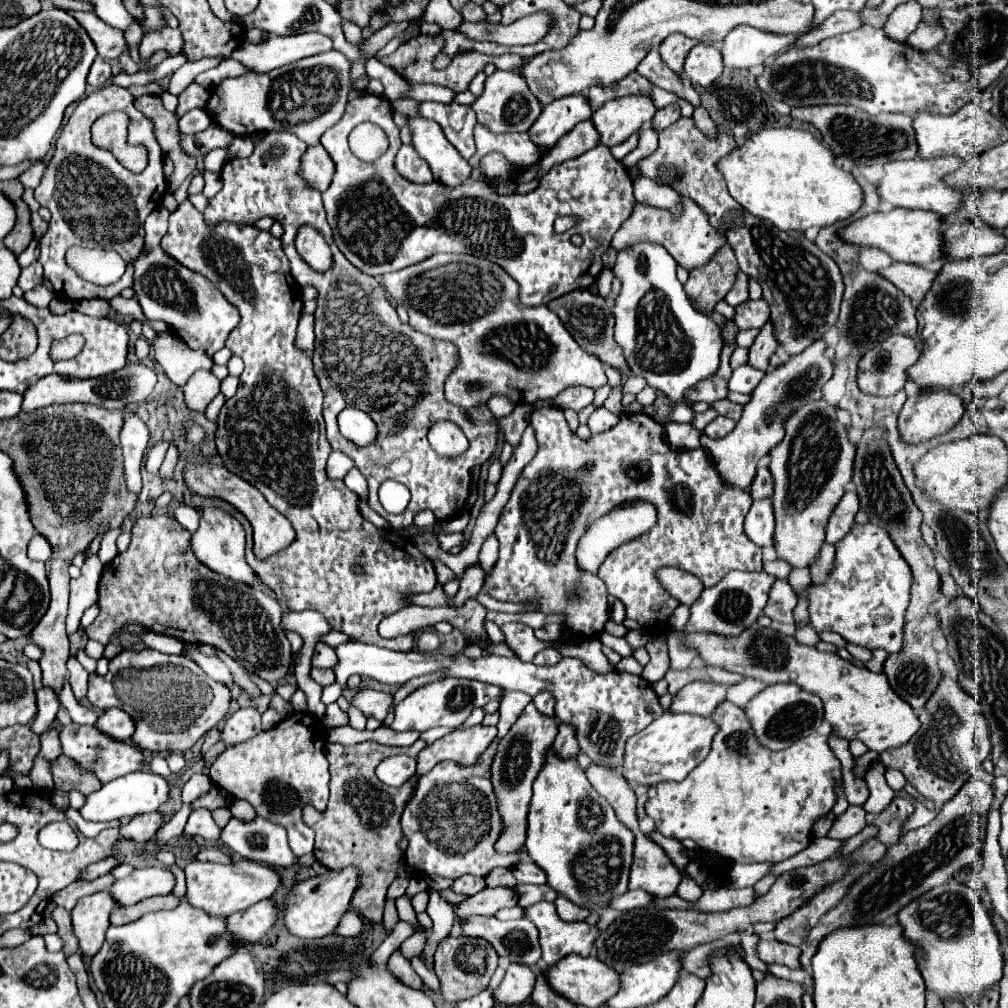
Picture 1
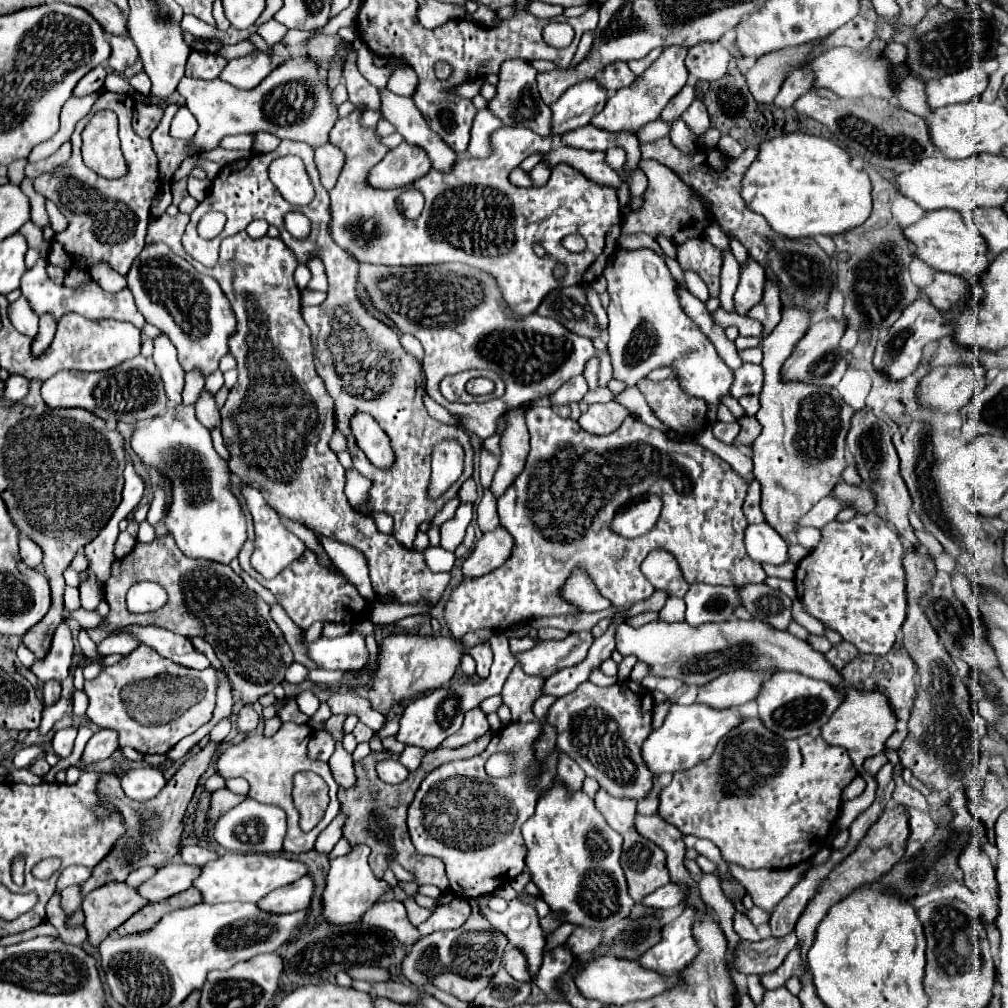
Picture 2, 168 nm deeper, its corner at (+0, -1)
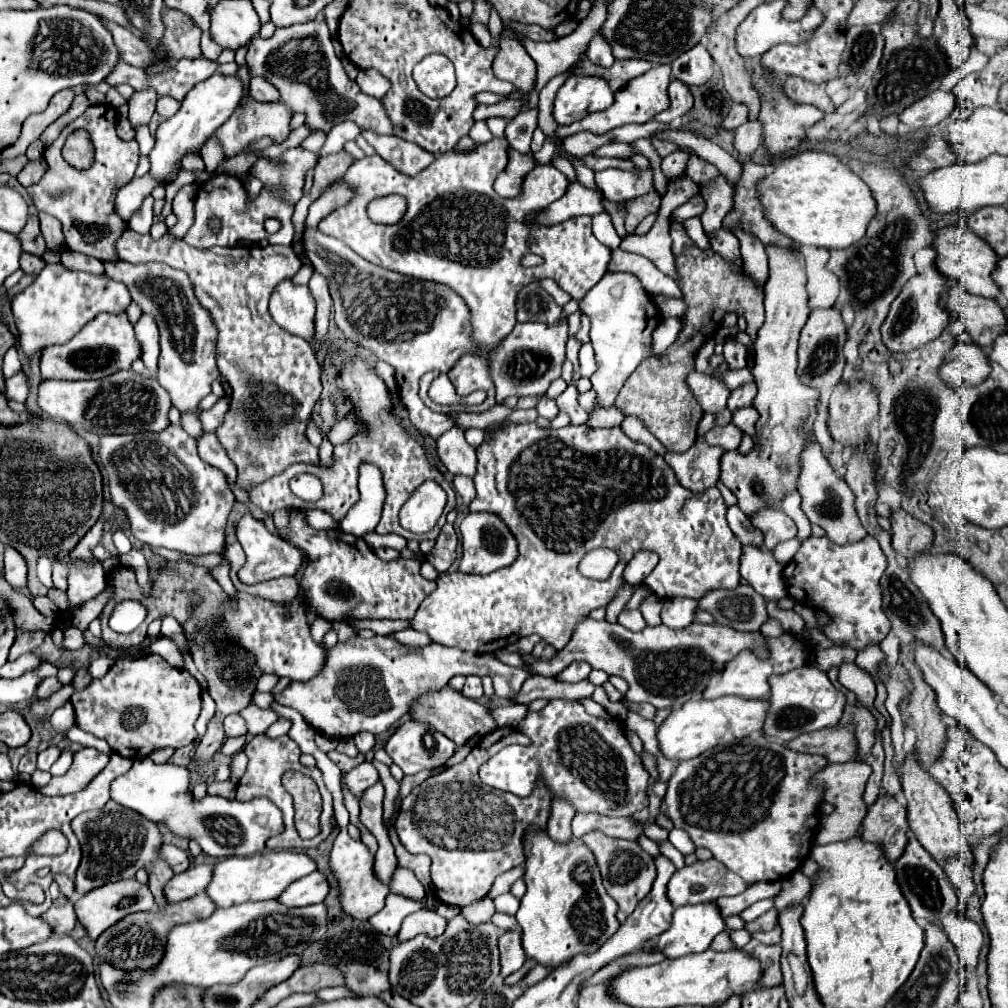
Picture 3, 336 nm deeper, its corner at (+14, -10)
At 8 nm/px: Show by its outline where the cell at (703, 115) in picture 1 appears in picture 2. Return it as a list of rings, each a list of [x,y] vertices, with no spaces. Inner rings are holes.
[[[720,137],[720,143],[718,143],[718,151],[722,151],[728,159],[732,159],[732,157],[738,157],[738,155],[742,155],[742,145],[738,143],[738,141],[734,141],[732,137]]]

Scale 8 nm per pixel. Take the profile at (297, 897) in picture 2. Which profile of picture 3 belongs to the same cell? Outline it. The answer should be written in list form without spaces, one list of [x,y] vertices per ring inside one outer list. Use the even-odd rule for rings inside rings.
[[[312,872],[296,882],[292,882],[280,896],[278,902],[284,902],[284,906],[300,908],[300,906],[312,906],[326,898],[328,894],[328,882],[320,872]]]

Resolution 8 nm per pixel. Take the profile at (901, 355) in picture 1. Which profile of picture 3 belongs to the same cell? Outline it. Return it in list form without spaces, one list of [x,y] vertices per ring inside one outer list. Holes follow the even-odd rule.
[[[928,266],[922,274],[916,274],[912,280],[906,282],[898,298],[892,302],[888,318],[880,328],[882,342],[890,352],[896,354],[896,352],[916,350],[926,342],[936,340],[942,334],[946,322],[950,320],[948,312],[940,306],[940,298],[944,290],[946,290],[946,278],[934,266]]]

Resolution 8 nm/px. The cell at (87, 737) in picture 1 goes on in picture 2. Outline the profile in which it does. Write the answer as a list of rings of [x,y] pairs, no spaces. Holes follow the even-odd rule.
[[[70,727],[70,729],[62,729],[62,731],[56,731],[54,733],[54,739],[52,739],[52,749],[58,757],[68,757],[72,753],[72,745],[74,745],[74,739],[76,739],[76,729]]]

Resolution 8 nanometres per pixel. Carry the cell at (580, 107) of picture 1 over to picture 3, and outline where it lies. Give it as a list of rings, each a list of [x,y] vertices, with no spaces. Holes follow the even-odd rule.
[[[570,76],[556,92],[552,116],[560,126],[578,122],[586,114],[612,106],[614,94],[604,78]]]

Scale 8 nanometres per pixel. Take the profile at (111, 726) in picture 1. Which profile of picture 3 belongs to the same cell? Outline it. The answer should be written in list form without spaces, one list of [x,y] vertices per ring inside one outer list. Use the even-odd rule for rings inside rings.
[[[80,748],[74,752],[74,762],[64,776],[54,776],[46,786],[38,788],[44,796],[64,796],[82,790],[106,764],[108,756],[94,748]]]

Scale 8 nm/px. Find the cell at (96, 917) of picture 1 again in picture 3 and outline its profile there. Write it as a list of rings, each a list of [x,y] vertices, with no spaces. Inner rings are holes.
[[[136,878],[104,884],[100,888],[96,888],[96,890],[90,890],[88,894],[84,894],[74,904],[78,922],[86,928],[86,932],[88,932],[88,936],[90,936],[92,942],[96,938],[100,938],[100,934],[104,930],[108,930],[110,926],[114,926],[116,922],[120,922],[124,916],[134,914],[134,912],[146,912],[146,910],[152,910],[152,908],[154,908],[154,896],[152,896],[152,892],[148,890],[148,886],[140,884]]]

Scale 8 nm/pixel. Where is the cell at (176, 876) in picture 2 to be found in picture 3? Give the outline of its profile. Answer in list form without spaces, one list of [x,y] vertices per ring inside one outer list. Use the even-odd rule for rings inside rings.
[[[200,864],[194,868],[188,868],[182,874],[176,874],[166,886],[164,886],[164,898],[168,904],[180,902],[186,898],[192,898],[194,894],[204,892],[212,876],[212,864]]]

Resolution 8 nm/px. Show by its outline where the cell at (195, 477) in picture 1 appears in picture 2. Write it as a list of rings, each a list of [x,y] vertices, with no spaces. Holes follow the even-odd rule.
[[[244,485],[244,487],[242,487],[242,493],[244,493],[244,497],[246,497],[246,503],[248,503],[248,509],[250,509],[252,517],[254,517],[254,527],[256,527],[252,567],[254,567],[264,579],[272,579],[272,577],[276,577],[282,569],[286,569],[292,561],[296,561],[296,559],[306,551],[306,545],[282,525],[280,515],[264,501],[264,497],[262,497],[262,493],[260,493],[258,489],[254,489],[254,487],[250,487],[250,485]]]

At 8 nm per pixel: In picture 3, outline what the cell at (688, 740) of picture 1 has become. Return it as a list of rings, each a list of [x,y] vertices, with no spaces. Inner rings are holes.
[[[738,696],[686,702],[680,710],[672,710],[670,716],[658,726],[658,732],[656,732],[658,750],[668,760],[690,760],[690,758],[696,758],[702,752],[706,752],[706,750],[710,750],[710,748],[714,748],[718,744],[728,744],[732,740],[744,738],[744,736],[760,730],[766,710],[768,710],[768,702],[764,702],[764,700],[744,700],[744,698],[738,698]]]

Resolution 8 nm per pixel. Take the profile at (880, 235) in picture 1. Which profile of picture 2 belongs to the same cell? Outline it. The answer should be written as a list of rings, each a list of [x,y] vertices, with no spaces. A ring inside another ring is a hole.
[[[950,209],[930,211],[924,219],[906,227],[904,233],[910,239],[910,243],[914,243],[918,247],[916,255],[920,259],[924,259],[928,265],[936,267],[938,271],[946,271],[952,275],[974,275],[974,277],[978,277],[978,275],[982,277],[986,273],[986,267],[990,263],[988,245],[986,245],[984,237],[980,235],[980,231],[970,229],[964,223],[964,219],[958,211],[950,211]]]

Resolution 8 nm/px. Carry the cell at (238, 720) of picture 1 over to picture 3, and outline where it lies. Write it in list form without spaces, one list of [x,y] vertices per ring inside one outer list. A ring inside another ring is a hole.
[[[230,714],[224,718],[224,730],[226,736],[242,736],[246,734],[246,722],[240,714]]]

